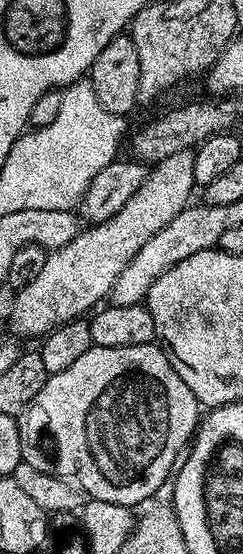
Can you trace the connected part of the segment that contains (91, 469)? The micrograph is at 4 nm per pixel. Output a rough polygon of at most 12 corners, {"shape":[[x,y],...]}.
{"shape":[[92,346],[18,415],[22,459],[136,508],[201,417],[168,354]]}

